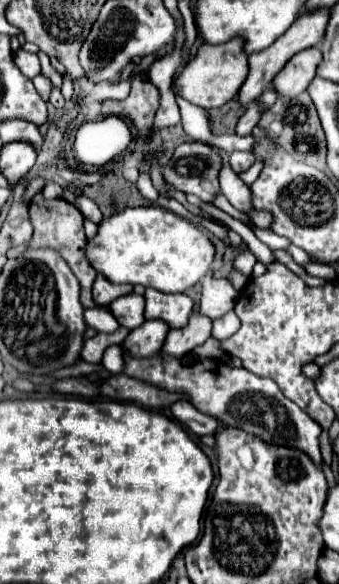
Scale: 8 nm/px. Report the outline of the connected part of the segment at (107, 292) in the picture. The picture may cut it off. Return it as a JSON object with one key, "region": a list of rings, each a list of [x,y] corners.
{"region":[[[102,275],[96,277],[94,289],[92,289],[92,297],[94,297],[94,303],[98,307],[108,307],[114,299],[118,299],[118,297],[122,297],[126,293],[132,293],[132,285],[114,285],[114,283],[108,283]]]}

